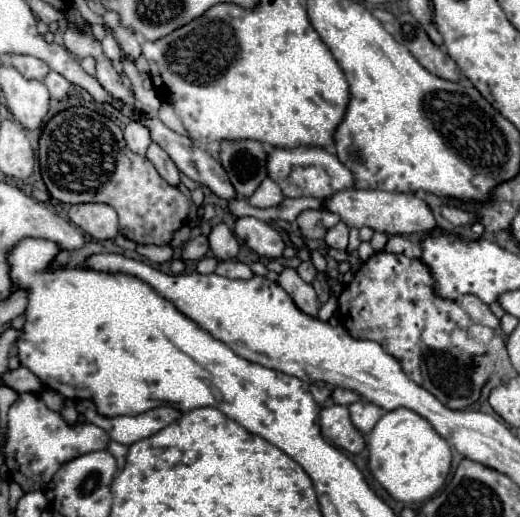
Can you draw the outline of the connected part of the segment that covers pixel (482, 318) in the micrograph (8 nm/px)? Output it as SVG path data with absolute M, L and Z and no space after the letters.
M465 294L465 296L457 298L457 304L469 314L471 322L489 326L489 328L493 328L493 330L499 330L499 326L501 326L499 318L495 318L495 314L489 310L489 306L483 304L477 296L473 296L473 294Z

